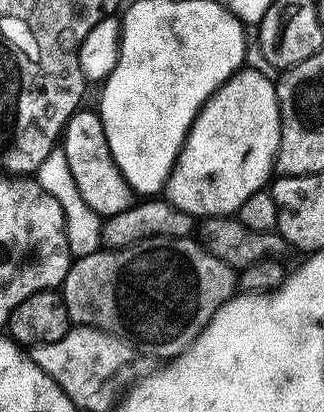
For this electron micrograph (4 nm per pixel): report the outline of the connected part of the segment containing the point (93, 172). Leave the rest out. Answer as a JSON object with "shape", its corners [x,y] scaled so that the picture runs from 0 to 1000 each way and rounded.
{"shape":[[[244,267],[216,284],[216,294],[198,308],[204,345],[194,342],[185,357],[210,383],[210,413],[222,413],[222,432],[235,454],[247,459],[259,490],[272,490],[272,500],[284,500],[284,510],[296,510],[302,524],[324,529],[410,505],[420,471],[383,432],[370,403],[358,403],[346,383],[312,279],[299,269],[265,269]]]}

